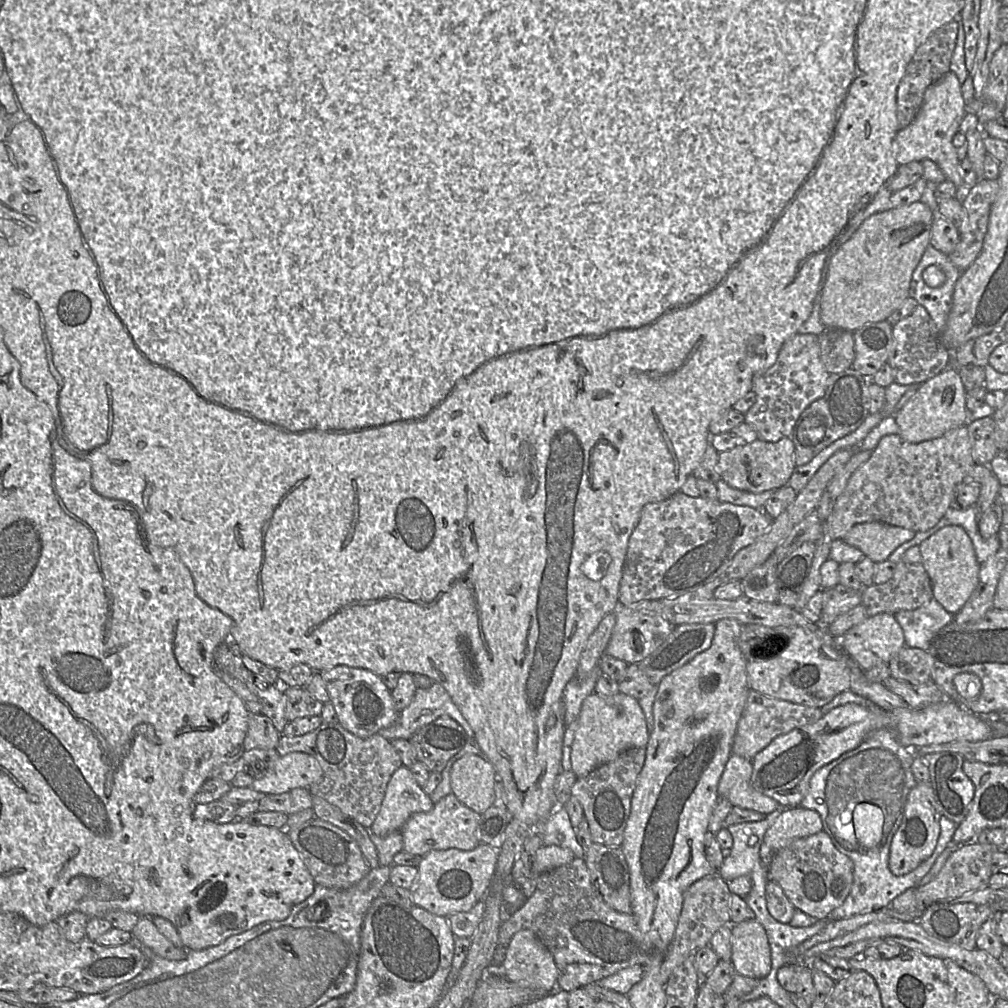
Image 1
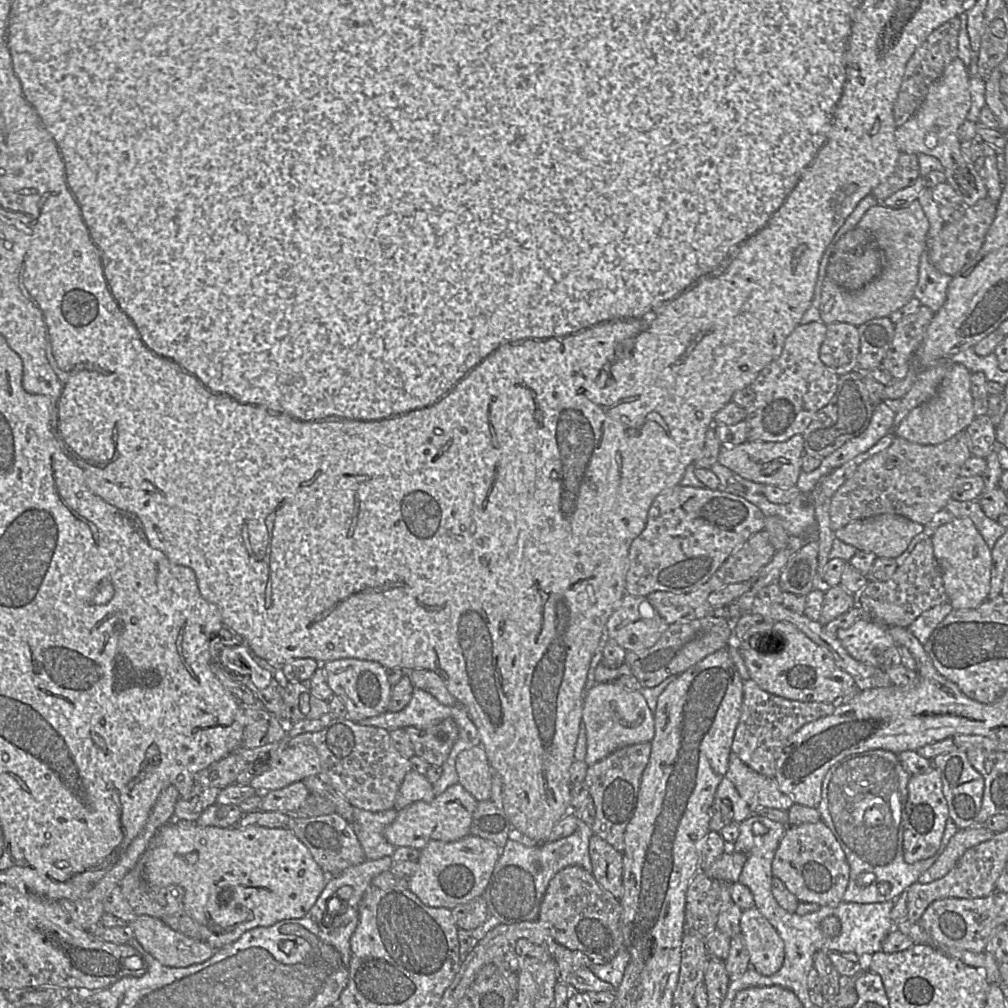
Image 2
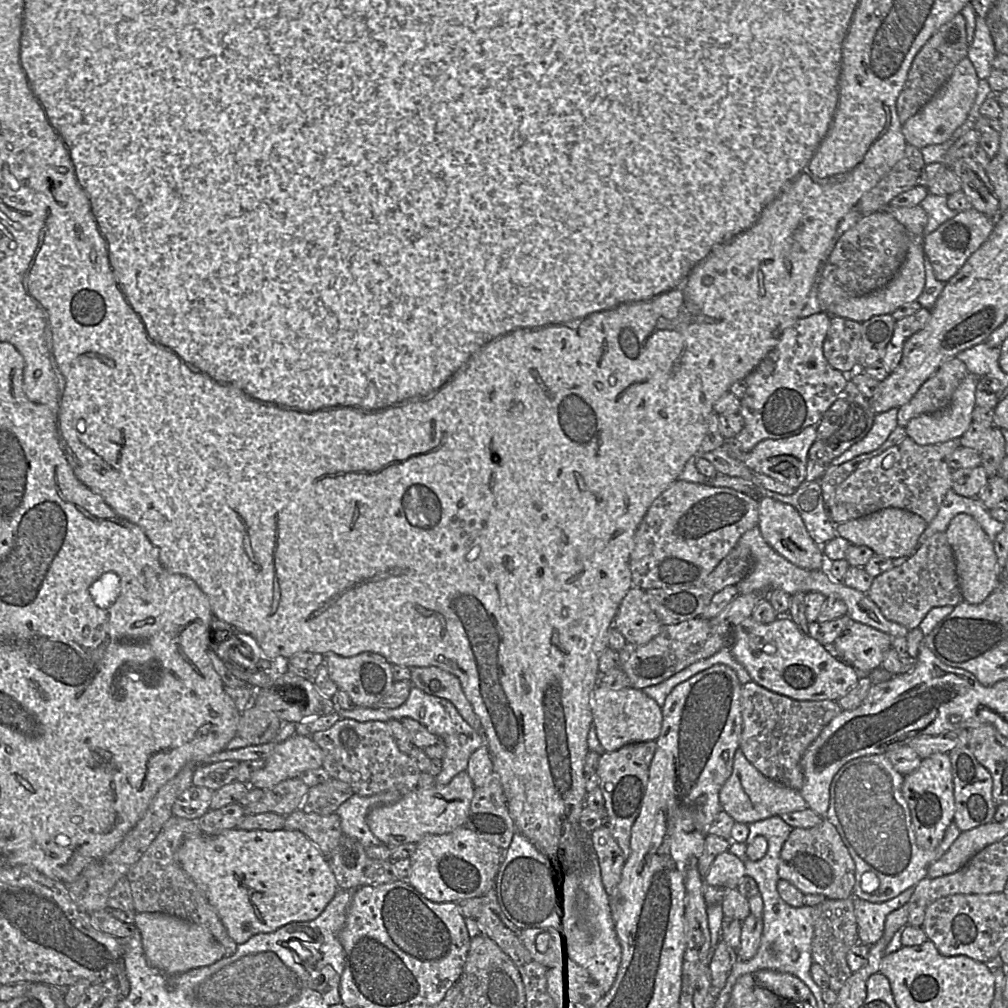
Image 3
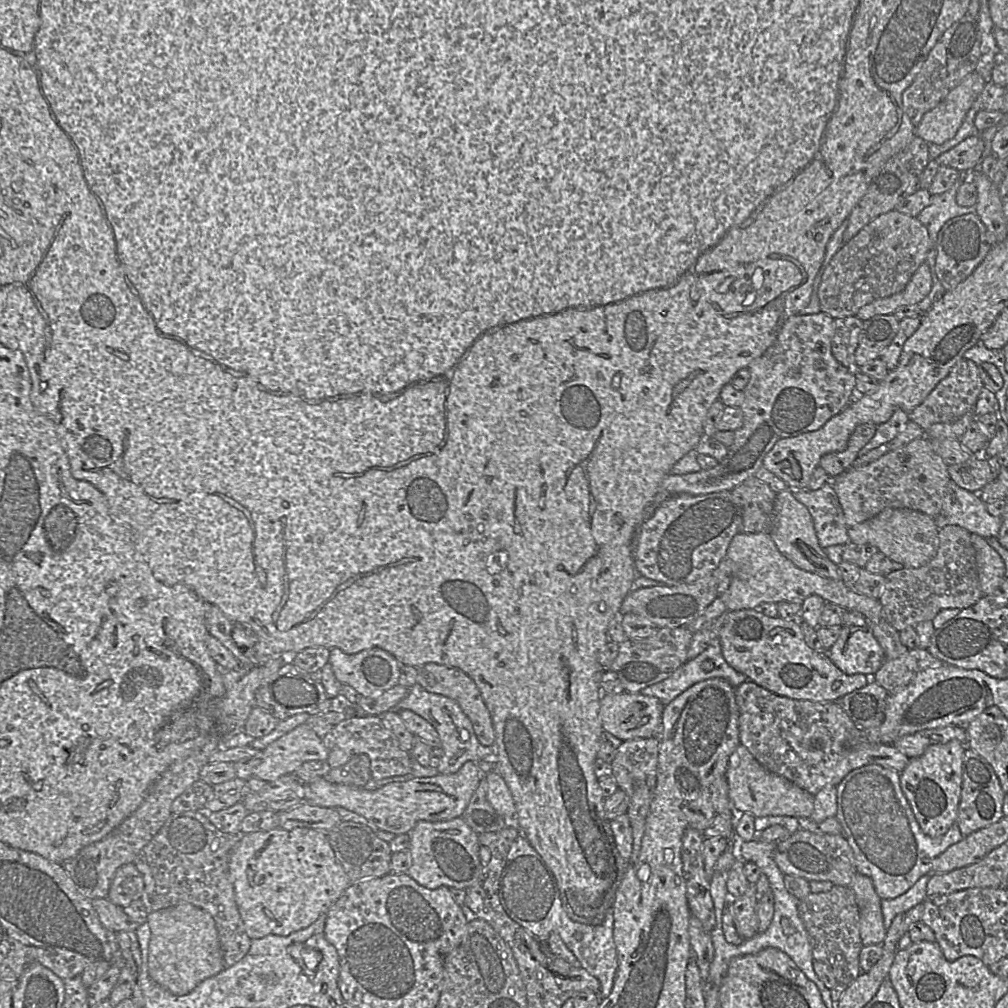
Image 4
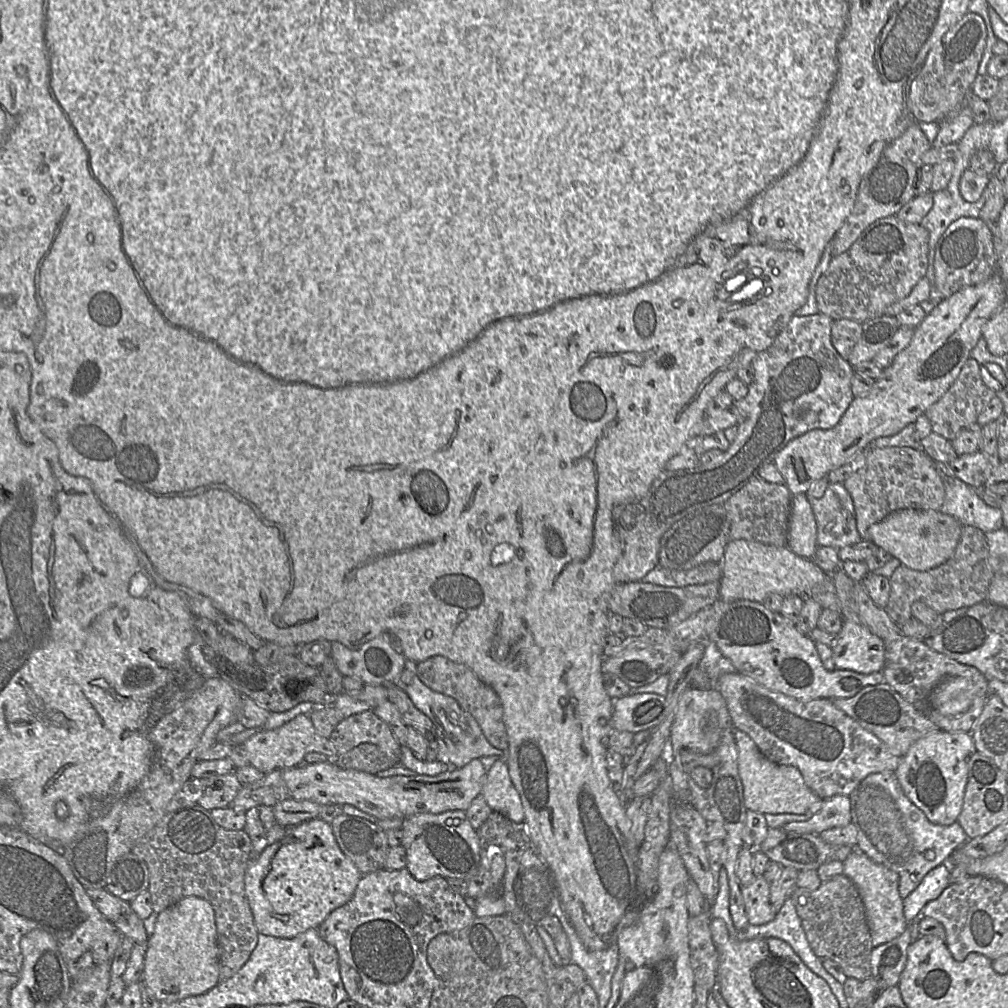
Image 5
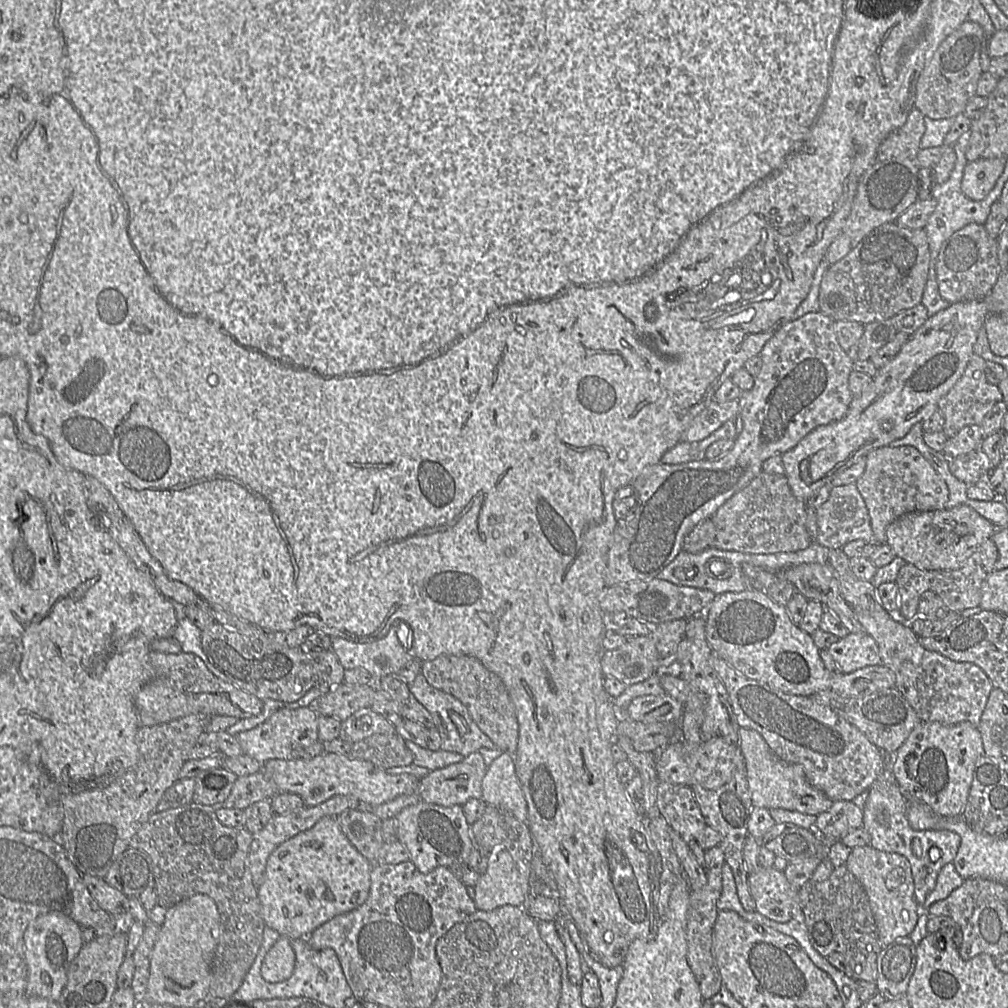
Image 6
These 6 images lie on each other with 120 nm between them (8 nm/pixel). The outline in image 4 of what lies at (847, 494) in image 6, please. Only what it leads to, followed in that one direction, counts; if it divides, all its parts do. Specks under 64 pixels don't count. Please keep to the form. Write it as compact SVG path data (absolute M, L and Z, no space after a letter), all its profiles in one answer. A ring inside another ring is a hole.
M827 481L818 490L790 490L793 497L809 511L818 543L822 548L832 545L846 545L850 542L848 526L842 507L832 486Z

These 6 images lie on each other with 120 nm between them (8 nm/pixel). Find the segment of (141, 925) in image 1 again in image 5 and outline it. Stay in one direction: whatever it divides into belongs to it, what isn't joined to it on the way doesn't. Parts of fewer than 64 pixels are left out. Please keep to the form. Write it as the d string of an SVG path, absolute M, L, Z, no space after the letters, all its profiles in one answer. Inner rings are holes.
M197 896L184 897L157 916L154 933L146 944L141 984L158 1001L173 1002L203 994L218 983L219 949L213 906Z

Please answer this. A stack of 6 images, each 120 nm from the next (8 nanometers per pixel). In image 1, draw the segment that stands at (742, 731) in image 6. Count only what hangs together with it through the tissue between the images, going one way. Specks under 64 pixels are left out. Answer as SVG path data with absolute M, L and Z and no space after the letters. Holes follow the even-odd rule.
M732 753L718 783L719 797L726 798L734 807L765 815L783 808L777 801L753 788L752 769L752 760Z

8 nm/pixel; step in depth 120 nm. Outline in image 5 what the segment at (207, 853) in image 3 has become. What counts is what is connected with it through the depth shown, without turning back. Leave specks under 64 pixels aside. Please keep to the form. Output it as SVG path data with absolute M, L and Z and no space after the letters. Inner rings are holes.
M315 818L287 828L281 840L251 859L245 872L245 894L258 933L292 939L309 929L318 929L332 911L350 901L362 876L339 848L330 819Z

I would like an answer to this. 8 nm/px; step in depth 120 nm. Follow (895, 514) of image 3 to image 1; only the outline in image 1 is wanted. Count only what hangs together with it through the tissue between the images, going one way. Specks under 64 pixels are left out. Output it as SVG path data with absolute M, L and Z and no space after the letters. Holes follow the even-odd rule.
M867 522L852 527L842 539L875 563L888 560L902 544L912 540L916 532L882 522Z

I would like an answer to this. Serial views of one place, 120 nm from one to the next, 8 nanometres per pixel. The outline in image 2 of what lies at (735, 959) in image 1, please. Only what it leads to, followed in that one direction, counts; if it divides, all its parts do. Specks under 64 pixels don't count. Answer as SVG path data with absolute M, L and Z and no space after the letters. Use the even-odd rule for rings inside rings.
M755 906L742 912L740 933L749 953L749 965L759 974L770 976L781 968L784 942Z

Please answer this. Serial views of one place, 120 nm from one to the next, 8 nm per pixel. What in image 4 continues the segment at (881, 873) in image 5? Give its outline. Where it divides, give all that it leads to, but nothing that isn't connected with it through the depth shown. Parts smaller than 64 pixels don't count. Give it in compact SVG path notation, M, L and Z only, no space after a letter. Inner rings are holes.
M855 873L851 883L860 911L860 936L864 945L883 944L887 929L877 894L870 877Z

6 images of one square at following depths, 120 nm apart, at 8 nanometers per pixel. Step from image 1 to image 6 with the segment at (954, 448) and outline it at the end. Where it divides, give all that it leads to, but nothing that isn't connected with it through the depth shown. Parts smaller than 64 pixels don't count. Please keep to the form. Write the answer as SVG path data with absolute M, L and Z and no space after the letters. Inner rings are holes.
M883 446L872 450L866 459L865 471L855 485L868 509L877 544L886 543L886 528L902 515L945 508L949 499L947 484L915 447Z

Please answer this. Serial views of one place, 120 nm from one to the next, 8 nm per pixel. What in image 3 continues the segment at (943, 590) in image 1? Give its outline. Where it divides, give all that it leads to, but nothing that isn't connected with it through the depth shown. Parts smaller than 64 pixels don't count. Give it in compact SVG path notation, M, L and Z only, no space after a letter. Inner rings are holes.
M968 514L956 515L945 533L955 558L957 577L964 601L970 604L982 603L1001 581L993 542L978 522Z

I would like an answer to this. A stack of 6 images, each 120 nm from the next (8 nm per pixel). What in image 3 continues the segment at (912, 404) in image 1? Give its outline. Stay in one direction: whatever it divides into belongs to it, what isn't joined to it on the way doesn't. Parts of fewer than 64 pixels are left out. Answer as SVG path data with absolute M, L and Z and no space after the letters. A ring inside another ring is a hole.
M968 373L954 391L947 407L936 413L919 415L907 423L907 436L918 445L960 439L973 422L972 412L976 406L975 393L979 380L980 377Z

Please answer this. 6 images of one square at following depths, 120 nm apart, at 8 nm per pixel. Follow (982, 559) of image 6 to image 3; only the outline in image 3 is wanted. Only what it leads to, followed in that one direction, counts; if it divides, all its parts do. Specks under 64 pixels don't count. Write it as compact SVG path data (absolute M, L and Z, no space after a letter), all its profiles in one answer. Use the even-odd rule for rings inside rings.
M935 533L919 544L903 565L875 577L867 595L886 619L909 631L918 628L931 609L941 606L955 607L963 602L955 558L946 533Z

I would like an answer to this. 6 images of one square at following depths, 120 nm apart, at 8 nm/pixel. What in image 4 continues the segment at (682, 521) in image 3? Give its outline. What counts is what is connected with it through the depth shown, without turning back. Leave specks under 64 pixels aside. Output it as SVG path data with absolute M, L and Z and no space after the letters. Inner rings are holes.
M731 491L668 498L641 523L634 535L636 571L665 586L693 583L717 568L726 557L731 540L741 532L741 501Z

